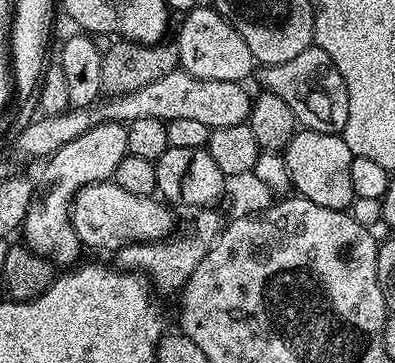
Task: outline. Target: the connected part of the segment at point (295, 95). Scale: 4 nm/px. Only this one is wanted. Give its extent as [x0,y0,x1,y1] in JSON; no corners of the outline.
[256,45,348,134]

